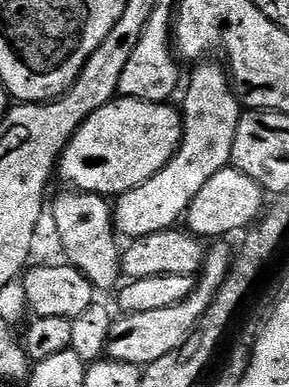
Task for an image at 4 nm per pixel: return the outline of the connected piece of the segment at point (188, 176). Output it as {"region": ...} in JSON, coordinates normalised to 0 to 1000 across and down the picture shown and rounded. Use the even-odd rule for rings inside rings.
{"region":[[[692,163],[668,176],[682,178],[668,183],[664,202],[654,209],[647,202],[644,227],[633,233],[633,240],[640,238],[637,271],[630,269],[637,346],[630,349],[623,385],[595,403],[588,421],[574,421],[574,432],[561,432],[547,442],[547,452],[533,452],[516,468],[491,473],[471,488],[436,494],[398,512],[394,579],[405,605],[429,610],[433,602],[443,618],[467,618],[599,589],[619,574],[609,568],[619,561],[626,568],[647,553],[657,525],[671,525],[685,494],[699,494],[699,483],[713,483],[713,473],[727,473],[727,463],[740,463],[740,452],[754,452],[754,442],[792,434],[810,390],[810,349],[824,349],[837,274],[803,230],[803,212],[779,171],[772,165],[706,165],[720,163]]]}

